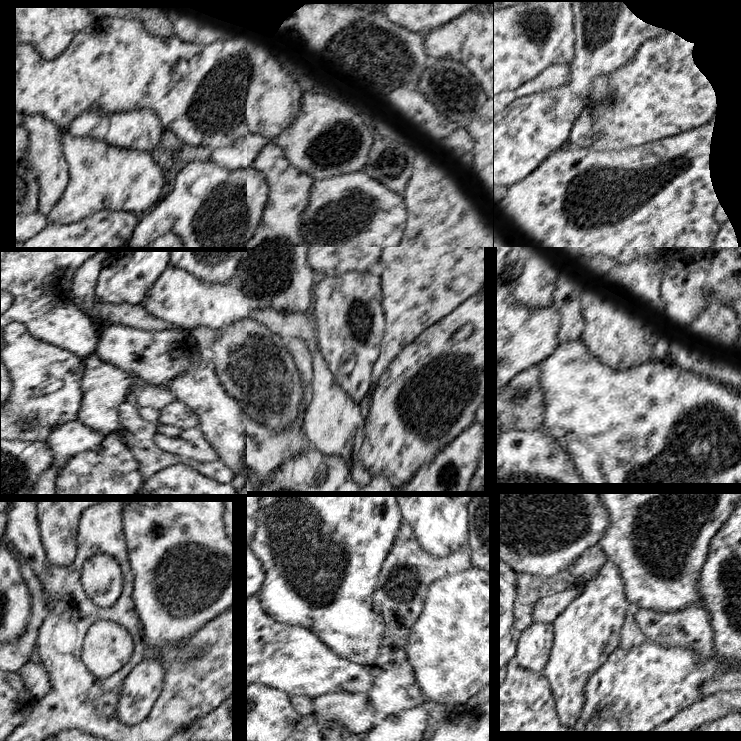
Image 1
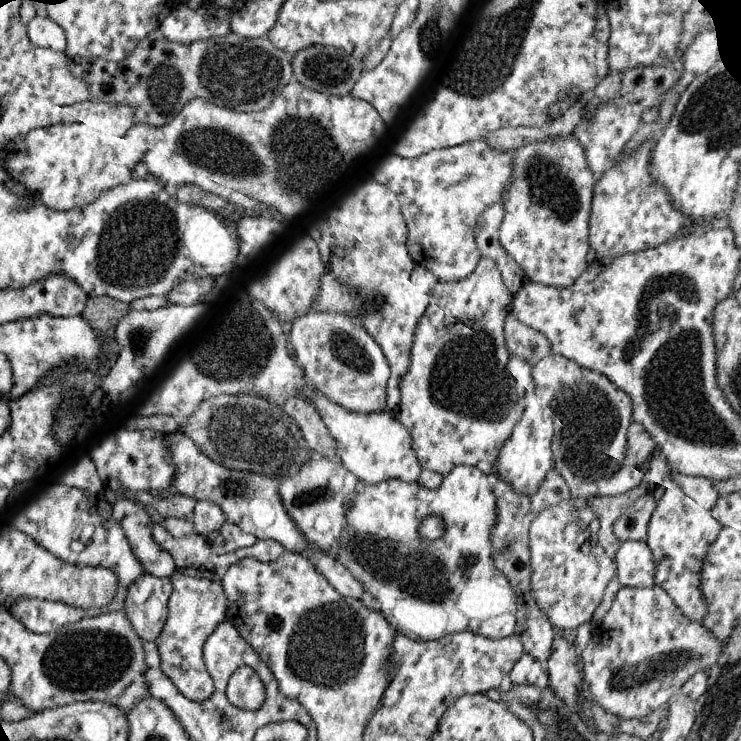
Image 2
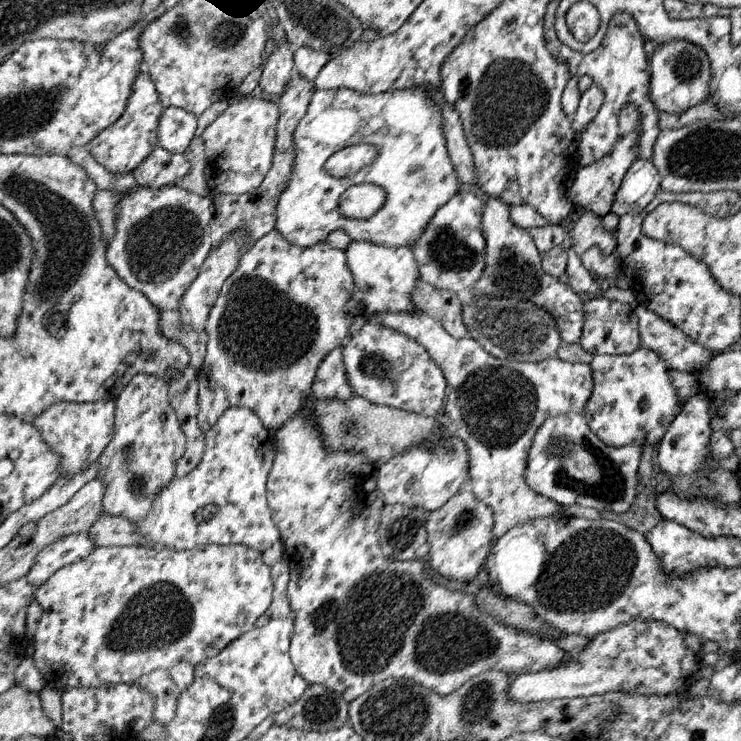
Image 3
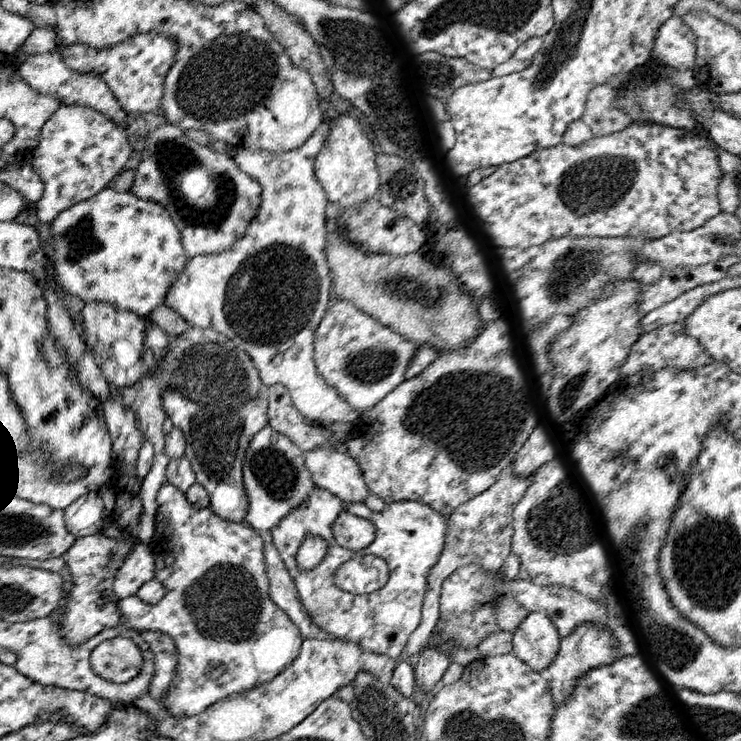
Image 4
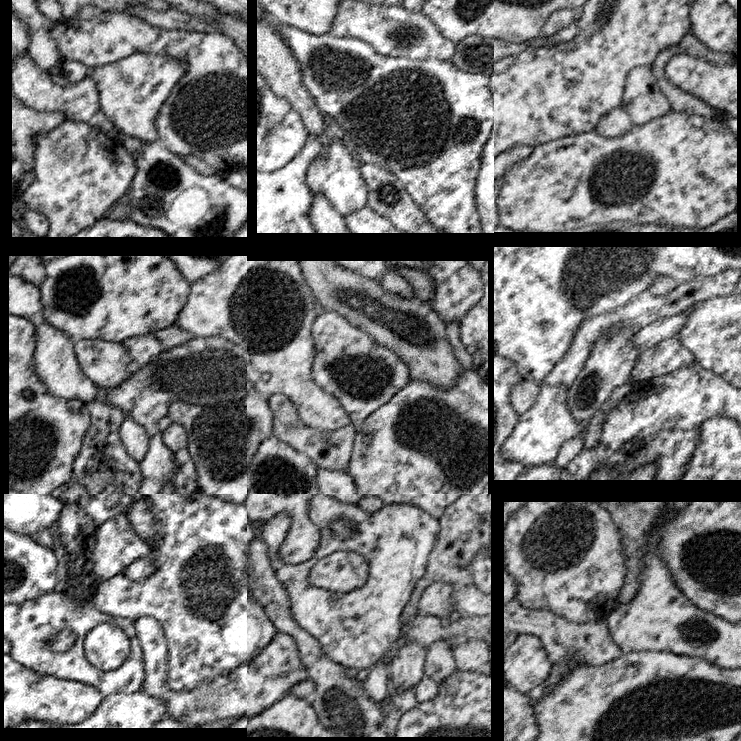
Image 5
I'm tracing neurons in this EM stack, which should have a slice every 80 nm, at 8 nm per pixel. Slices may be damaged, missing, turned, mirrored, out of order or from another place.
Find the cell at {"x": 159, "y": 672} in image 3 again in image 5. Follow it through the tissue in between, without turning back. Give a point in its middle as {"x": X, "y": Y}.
{"x": 640, "y": 98}

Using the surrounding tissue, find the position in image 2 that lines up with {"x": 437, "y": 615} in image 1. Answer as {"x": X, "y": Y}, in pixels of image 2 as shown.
{"x": 545, "y": 556}

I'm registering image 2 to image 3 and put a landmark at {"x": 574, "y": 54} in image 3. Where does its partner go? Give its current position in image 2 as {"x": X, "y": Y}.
{"x": 274, "y": 718}

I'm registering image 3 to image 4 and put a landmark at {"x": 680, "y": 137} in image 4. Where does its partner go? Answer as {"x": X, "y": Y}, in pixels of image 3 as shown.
{"x": 74, "y": 671}

